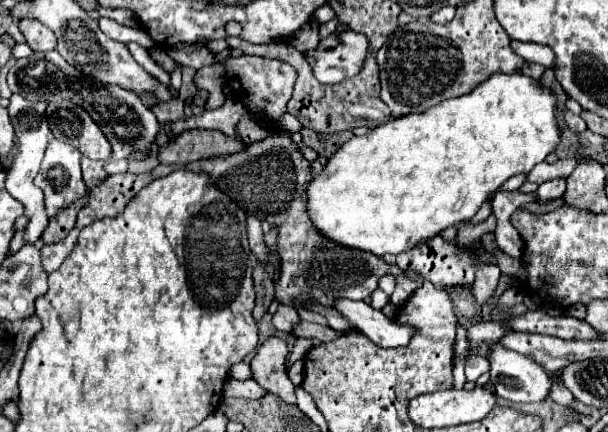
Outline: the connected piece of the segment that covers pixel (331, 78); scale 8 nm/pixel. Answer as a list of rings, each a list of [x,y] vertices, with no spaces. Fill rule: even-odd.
[[[338,30],[318,44],[318,48],[306,52],[314,76],[322,84],[336,84],[346,78],[354,78],[366,60],[368,38],[350,30]]]

